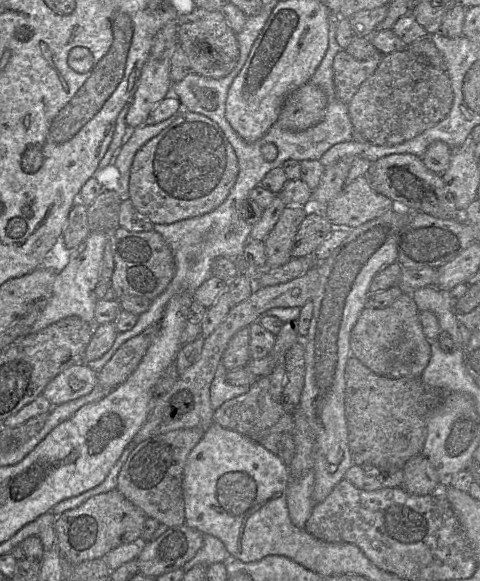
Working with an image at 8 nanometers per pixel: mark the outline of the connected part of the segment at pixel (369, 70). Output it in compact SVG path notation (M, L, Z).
M346 49L339 51L333 62L336 99L348 105L361 84L378 68L383 56L376 52L365 60L357 60Z

